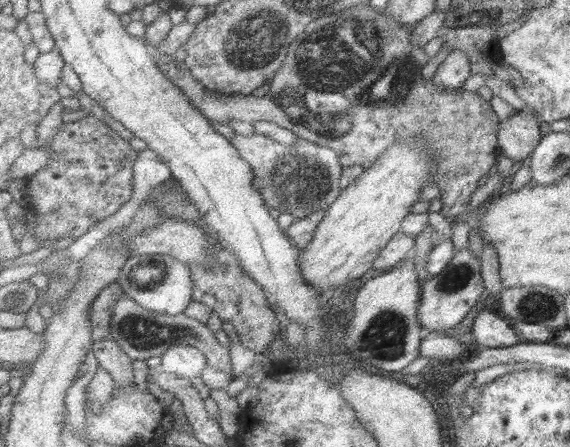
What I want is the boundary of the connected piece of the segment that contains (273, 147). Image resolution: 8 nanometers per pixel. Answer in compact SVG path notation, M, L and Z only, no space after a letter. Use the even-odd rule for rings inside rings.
M263 134L236 135L231 141L254 168L254 186L262 192L268 207L290 212L296 219L327 210L343 193L343 164L336 150L299 139L294 145L278 143Z

